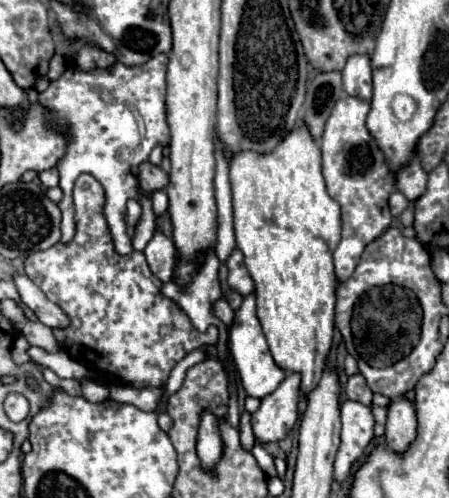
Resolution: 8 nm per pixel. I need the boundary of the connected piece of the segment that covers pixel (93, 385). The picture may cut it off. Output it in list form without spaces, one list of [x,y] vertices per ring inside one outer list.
[[[84,380],[82,392],[84,392],[84,398],[90,402],[102,402],[108,398],[108,388],[96,380]]]

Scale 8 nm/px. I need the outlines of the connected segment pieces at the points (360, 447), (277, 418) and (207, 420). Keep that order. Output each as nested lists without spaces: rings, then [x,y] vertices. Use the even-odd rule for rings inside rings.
[[[346,400],[342,404],[342,442],[334,462],[336,482],[344,482],[350,476],[354,462],[364,454],[366,446],[374,438],[374,414],[370,406]]]
[[[294,372],[280,386],[262,398],[260,408],[252,414],[254,436],[262,442],[278,442],[286,438],[298,420],[300,376]]]
[[[210,412],[202,414],[200,422],[200,432],[198,432],[198,458],[202,460],[204,468],[212,468],[220,456],[222,456],[222,440],[218,436],[216,428],[216,416]]]

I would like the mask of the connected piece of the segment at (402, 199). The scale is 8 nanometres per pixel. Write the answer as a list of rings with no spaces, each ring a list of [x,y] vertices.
[[[394,190],[394,192],[390,194],[388,206],[390,206],[390,214],[392,214],[392,216],[400,216],[402,210],[408,206],[408,200],[406,200],[406,196],[402,196],[402,192]]]

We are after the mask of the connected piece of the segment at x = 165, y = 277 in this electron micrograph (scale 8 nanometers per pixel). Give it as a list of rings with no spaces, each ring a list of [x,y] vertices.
[[[156,232],[154,238],[148,242],[148,246],[144,248],[144,254],[146,254],[146,260],[150,264],[150,270],[162,282],[170,282],[174,278],[174,268],[176,268],[178,256],[176,256],[174,242],[170,238]]]

